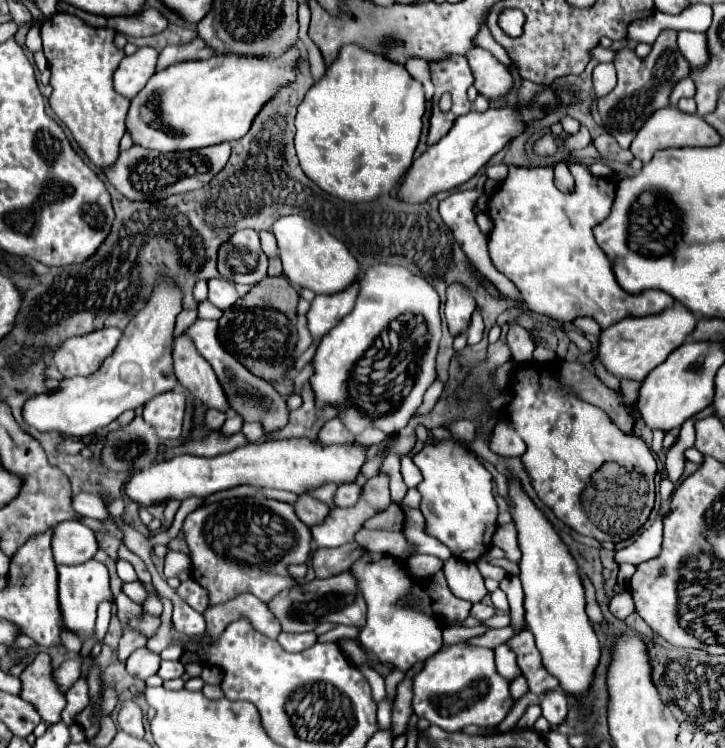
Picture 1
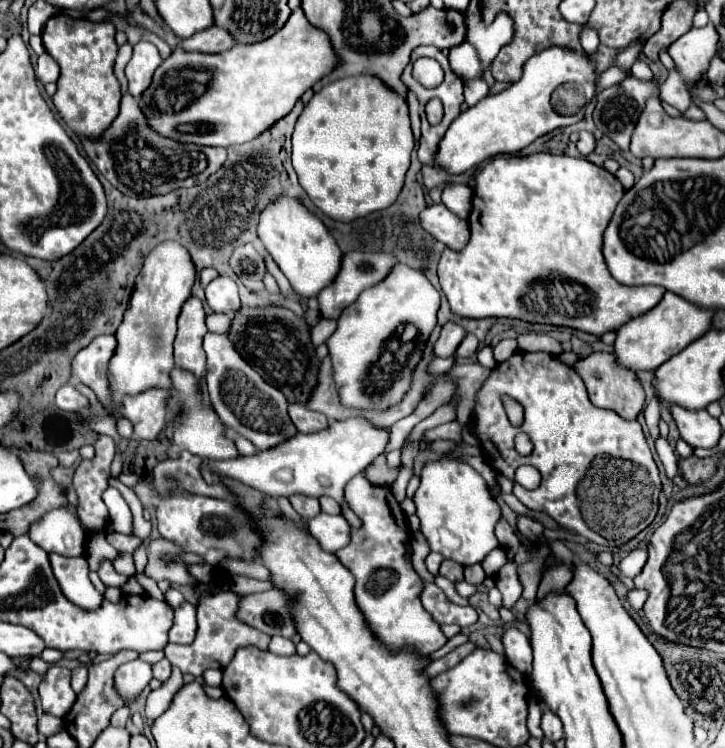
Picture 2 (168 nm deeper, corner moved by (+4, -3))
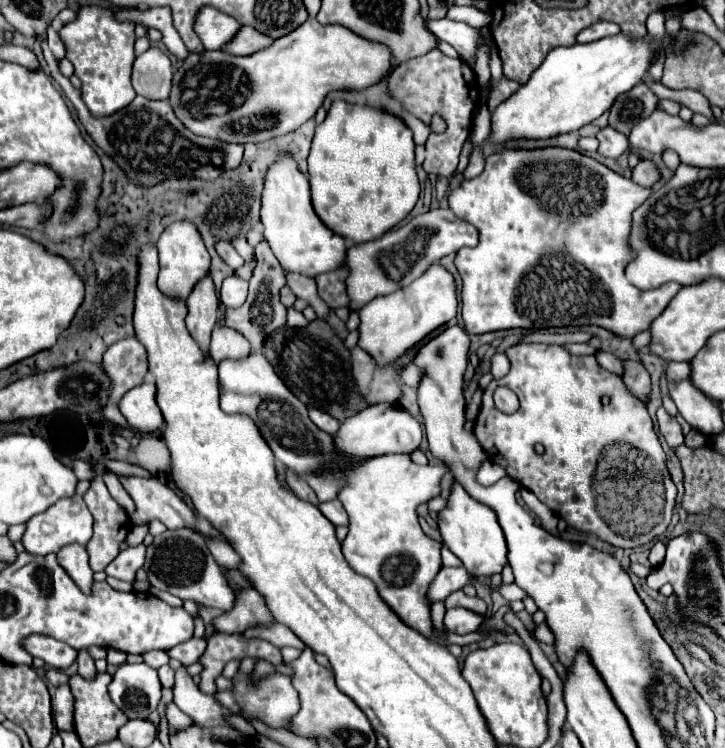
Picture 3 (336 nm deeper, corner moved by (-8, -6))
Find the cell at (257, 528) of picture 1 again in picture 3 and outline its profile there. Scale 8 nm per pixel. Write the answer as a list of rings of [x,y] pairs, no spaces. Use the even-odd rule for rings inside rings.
[[[120,476],[120,482],[124,486],[124,490],[128,492],[128,496],[134,500],[136,504],[136,512],[130,516],[132,518],[132,524],[140,526],[140,524],[150,524],[152,520],[160,520],[166,528],[170,530],[176,530],[176,528],[182,528],[182,526],[192,526],[194,530],[198,530],[202,536],[216,536],[216,538],[222,538],[220,532],[216,532],[208,520],[202,520],[200,516],[194,514],[194,510],[190,508],[190,504],[180,496],[176,494],[176,490],[168,488],[166,484],[162,484],[158,478],[136,478],[136,476]]]

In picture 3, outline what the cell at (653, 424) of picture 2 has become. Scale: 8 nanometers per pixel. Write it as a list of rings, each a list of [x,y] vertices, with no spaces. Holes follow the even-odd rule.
[[[670,362],[666,369],[666,377],[673,382],[687,379],[690,374],[690,362]]]

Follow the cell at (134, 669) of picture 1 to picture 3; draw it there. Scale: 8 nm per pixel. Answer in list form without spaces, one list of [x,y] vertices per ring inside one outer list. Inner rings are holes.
[[[122,664],[108,686],[112,702],[128,718],[146,718],[160,702],[162,686],[156,670],[142,664]]]

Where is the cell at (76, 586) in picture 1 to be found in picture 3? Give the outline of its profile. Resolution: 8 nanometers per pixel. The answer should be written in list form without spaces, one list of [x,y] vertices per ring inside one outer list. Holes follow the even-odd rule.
[[[68,544],[58,552],[58,564],[68,572],[68,576],[80,586],[82,592],[90,592],[94,582],[92,568],[88,564],[88,552],[82,544]]]

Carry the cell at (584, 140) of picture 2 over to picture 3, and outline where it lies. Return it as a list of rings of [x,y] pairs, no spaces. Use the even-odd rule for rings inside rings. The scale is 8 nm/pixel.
[[[606,126],[602,128],[598,134],[596,134],[598,142],[600,142],[600,148],[598,152],[606,158],[618,158],[622,156],[626,150],[628,150],[628,138],[622,134],[622,132],[616,132],[612,126]]]

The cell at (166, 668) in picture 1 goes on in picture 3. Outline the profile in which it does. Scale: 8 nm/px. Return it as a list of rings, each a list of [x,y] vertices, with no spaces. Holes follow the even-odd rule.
[[[168,664],[158,668],[158,678],[160,678],[162,688],[172,688],[174,686],[174,670]]]

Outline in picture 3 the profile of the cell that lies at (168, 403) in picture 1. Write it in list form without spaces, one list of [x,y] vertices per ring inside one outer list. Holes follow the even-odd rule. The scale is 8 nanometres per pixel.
[[[146,380],[144,384],[128,390],[118,404],[126,422],[140,432],[154,432],[162,426],[164,418],[156,404],[156,384]]]

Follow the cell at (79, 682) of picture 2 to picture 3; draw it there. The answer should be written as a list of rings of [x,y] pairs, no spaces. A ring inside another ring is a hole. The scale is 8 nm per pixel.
[[[80,650],[76,662],[78,662],[78,674],[80,674],[80,676],[86,676],[86,678],[94,678],[94,676],[96,676],[94,660],[92,660],[92,656],[88,654],[88,650]]]

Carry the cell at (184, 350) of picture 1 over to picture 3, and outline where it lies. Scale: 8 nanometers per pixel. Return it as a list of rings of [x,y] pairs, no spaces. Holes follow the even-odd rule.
[[[210,274],[196,282],[190,296],[186,298],[186,306],[188,306],[186,326],[200,344],[200,348],[208,352],[210,334],[216,326],[216,312],[218,312],[218,296]]]

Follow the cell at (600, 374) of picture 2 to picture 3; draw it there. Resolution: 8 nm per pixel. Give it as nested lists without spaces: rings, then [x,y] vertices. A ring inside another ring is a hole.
[[[626,360],[624,366],[626,366],[626,372],[622,376],[624,384],[628,384],[628,388],[632,390],[632,394],[636,398],[646,402],[648,394],[650,394],[650,376],[648,376],[646,368],[640,362],[632,362],[632,360]]]

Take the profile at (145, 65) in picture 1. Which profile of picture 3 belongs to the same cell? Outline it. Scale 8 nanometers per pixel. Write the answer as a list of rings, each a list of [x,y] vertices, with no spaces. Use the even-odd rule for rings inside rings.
[[[150,46],[134,62],[132,84],[136,94],[148,100],[164,100],[170,96],[172,88],[172,62],[156,46]]]

